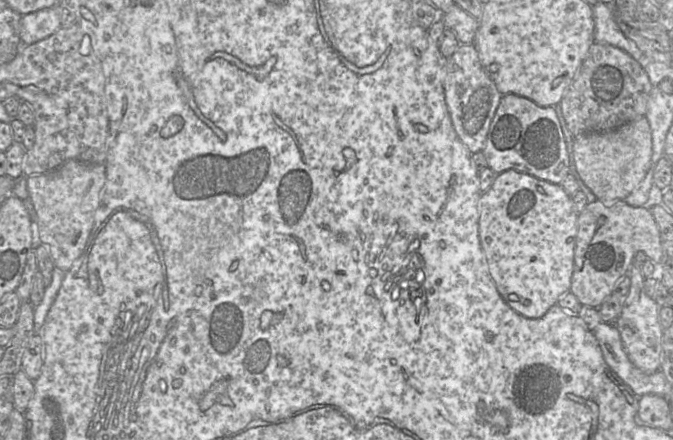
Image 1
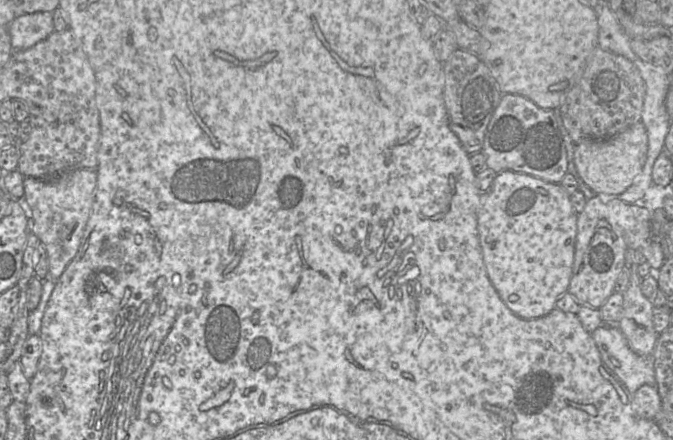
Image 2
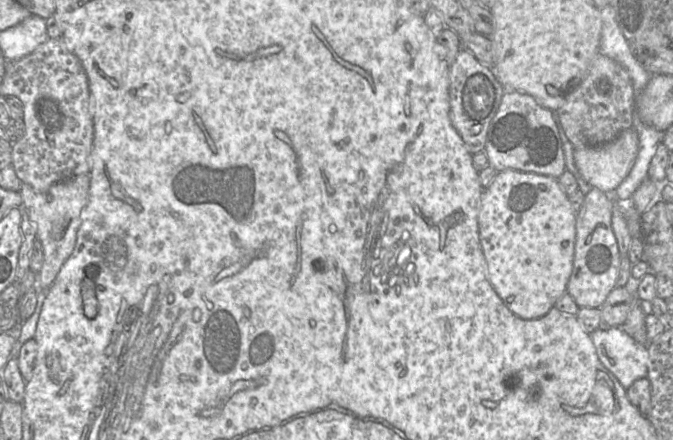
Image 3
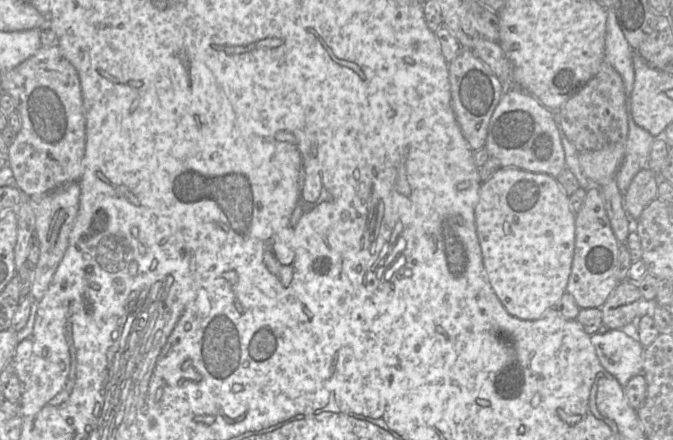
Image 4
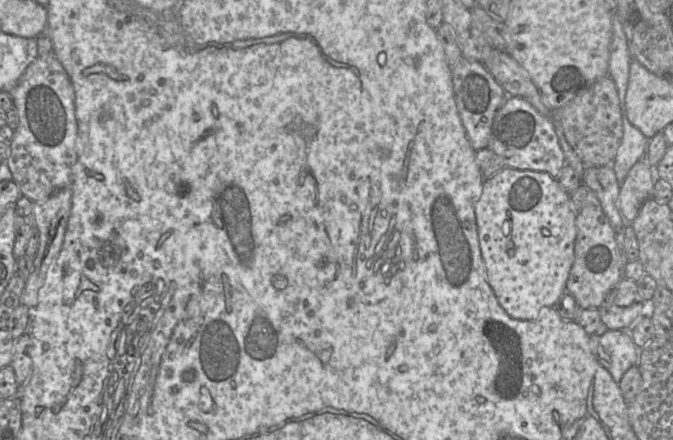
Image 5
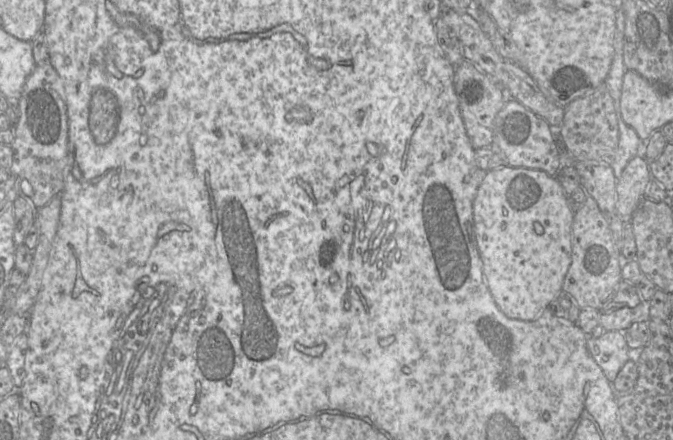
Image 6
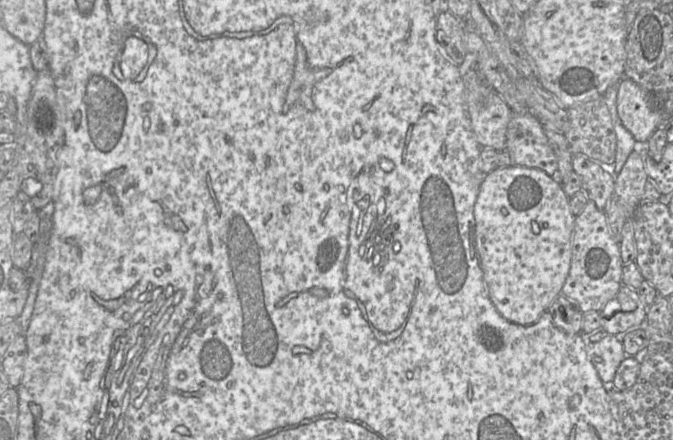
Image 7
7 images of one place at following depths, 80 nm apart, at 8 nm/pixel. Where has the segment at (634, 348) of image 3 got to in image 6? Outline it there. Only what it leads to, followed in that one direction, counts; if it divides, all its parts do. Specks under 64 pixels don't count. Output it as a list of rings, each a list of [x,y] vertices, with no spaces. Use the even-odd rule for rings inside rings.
[[[606,331],[602,336],[586,337],[589,355],[612,384],[623,365],[630,359],[625,333]]]

